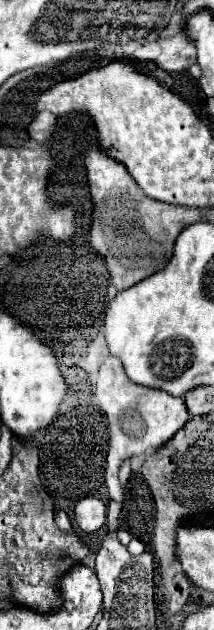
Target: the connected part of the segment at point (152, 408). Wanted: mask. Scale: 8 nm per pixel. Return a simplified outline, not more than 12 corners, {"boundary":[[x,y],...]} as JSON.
{"boundary":[[117,356],[93,396],[111,436],[108,531],[124,504],[119,464],[165,444],[189,420],[185,400],[127,380]]}

